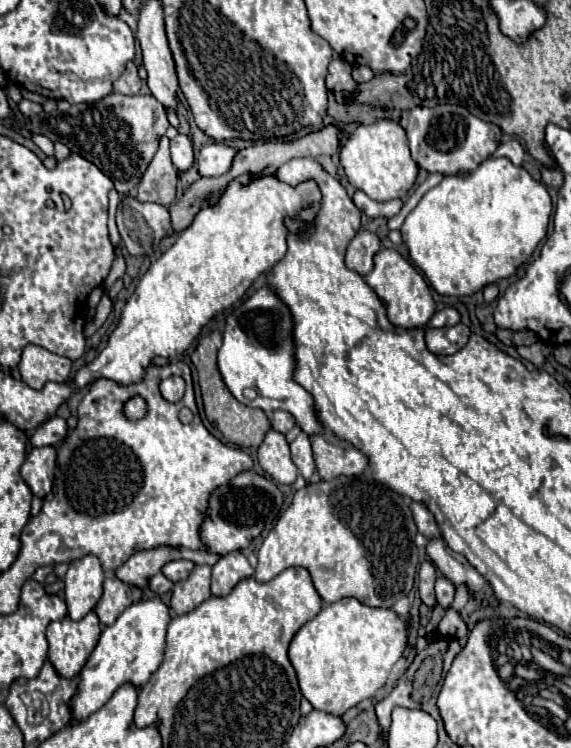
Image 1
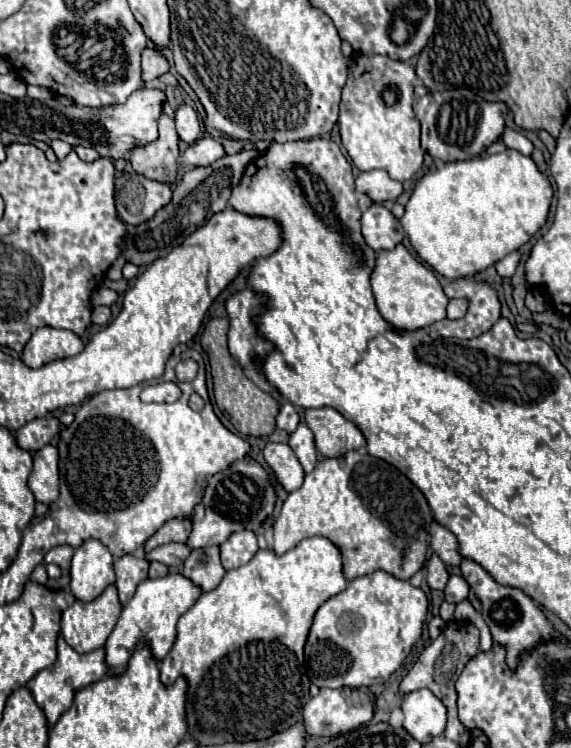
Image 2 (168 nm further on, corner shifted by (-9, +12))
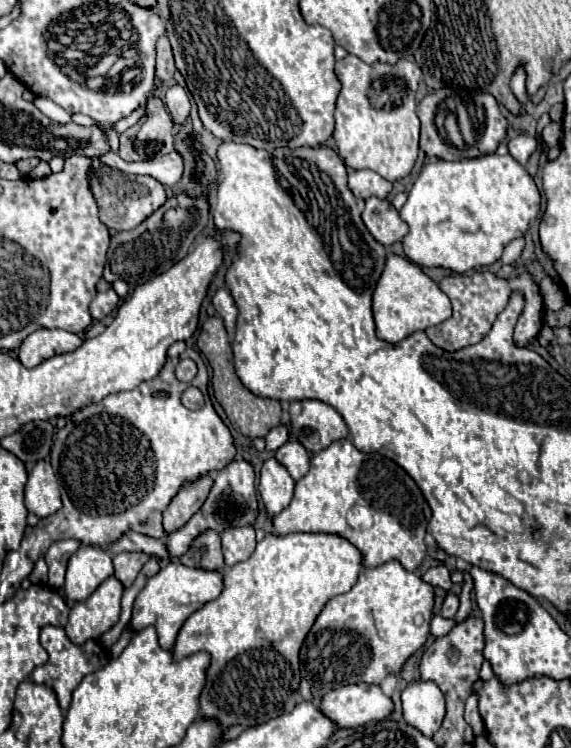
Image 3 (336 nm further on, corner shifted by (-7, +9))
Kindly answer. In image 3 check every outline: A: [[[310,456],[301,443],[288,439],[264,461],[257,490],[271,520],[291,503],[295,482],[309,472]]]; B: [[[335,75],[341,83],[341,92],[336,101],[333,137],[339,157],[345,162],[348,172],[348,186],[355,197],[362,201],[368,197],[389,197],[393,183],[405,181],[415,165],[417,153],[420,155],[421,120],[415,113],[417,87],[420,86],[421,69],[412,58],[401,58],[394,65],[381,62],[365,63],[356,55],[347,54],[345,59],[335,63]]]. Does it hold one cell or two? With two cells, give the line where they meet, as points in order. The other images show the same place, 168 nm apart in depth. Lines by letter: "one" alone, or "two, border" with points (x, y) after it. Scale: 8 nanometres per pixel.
A: two, border (272, 455), (284, 468), (295, 481)
B: two, border (349, 170), (368, 168), (374, 170), (392, 184)

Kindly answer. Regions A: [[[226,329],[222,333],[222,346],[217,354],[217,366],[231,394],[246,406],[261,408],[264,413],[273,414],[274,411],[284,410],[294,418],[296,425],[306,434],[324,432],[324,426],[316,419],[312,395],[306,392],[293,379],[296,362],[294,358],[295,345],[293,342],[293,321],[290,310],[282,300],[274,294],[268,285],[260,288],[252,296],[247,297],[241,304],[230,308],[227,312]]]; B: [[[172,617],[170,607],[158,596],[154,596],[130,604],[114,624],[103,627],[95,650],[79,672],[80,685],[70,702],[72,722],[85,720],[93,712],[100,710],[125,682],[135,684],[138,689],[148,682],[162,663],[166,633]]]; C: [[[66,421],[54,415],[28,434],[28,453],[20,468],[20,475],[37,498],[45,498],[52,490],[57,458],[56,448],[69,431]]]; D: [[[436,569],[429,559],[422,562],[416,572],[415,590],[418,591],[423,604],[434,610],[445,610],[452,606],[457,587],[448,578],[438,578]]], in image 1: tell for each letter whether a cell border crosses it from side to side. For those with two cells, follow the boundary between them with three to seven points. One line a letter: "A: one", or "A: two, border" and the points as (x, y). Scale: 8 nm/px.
A: one
B: one
C: two, border (28, 448), (41, 445), (51, 445), (55, 448)
D: two, border (437, 577), (434, 583), (434, 594), (438, 607)

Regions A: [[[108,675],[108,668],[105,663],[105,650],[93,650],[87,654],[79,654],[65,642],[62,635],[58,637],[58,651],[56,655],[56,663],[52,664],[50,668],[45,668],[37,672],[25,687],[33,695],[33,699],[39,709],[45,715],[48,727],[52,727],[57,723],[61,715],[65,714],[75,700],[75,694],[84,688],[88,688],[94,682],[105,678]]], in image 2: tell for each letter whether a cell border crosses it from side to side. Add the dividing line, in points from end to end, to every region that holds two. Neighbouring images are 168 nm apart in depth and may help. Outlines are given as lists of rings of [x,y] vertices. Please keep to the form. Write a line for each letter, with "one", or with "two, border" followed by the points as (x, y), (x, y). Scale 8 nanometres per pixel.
A: one

